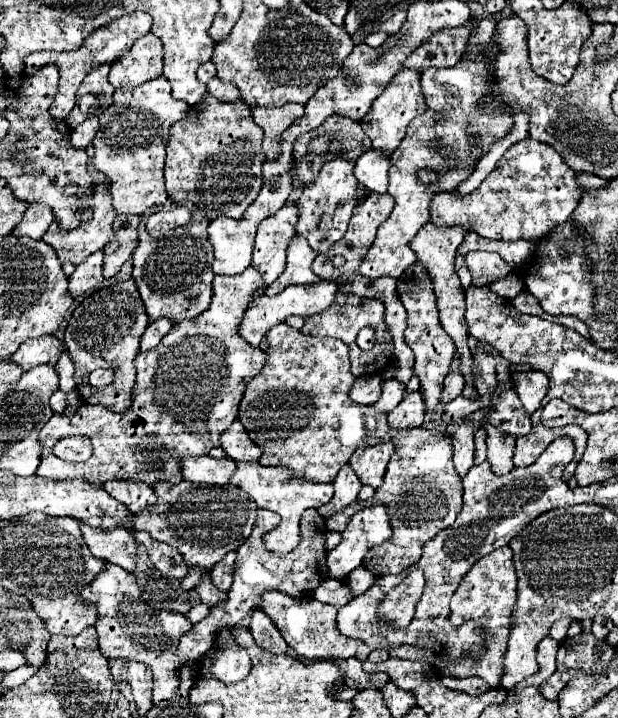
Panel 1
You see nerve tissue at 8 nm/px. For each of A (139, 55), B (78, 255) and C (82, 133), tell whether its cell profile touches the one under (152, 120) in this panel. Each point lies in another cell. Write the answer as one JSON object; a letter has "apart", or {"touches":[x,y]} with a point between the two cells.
{"A":{"touches":[139,85]},"B":{"touches":[111,200]},"C":{"touches":[98,129]}}

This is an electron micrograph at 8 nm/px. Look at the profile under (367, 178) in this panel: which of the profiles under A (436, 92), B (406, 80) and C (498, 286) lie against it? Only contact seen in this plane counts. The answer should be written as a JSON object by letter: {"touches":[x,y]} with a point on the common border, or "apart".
{"A":{"touches":[388,175]},"B":{"touches":[380,153]},"C":"apart"}

